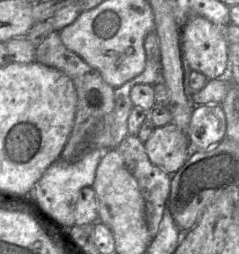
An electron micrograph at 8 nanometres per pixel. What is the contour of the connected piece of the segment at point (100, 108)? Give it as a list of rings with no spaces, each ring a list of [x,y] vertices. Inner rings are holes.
[[[53,31],[36,47],[36,62],[55,68],[67,75],[74,83],[77,94],[75,120],[70,136],[61,152],[60,159],[69,163],[76,163],[94,150],[108,150],[112,148],[111,127],[115,96],[110,86],[101,74],[85,62],[79,55],[70,51],[62,43],[58,31]]]

